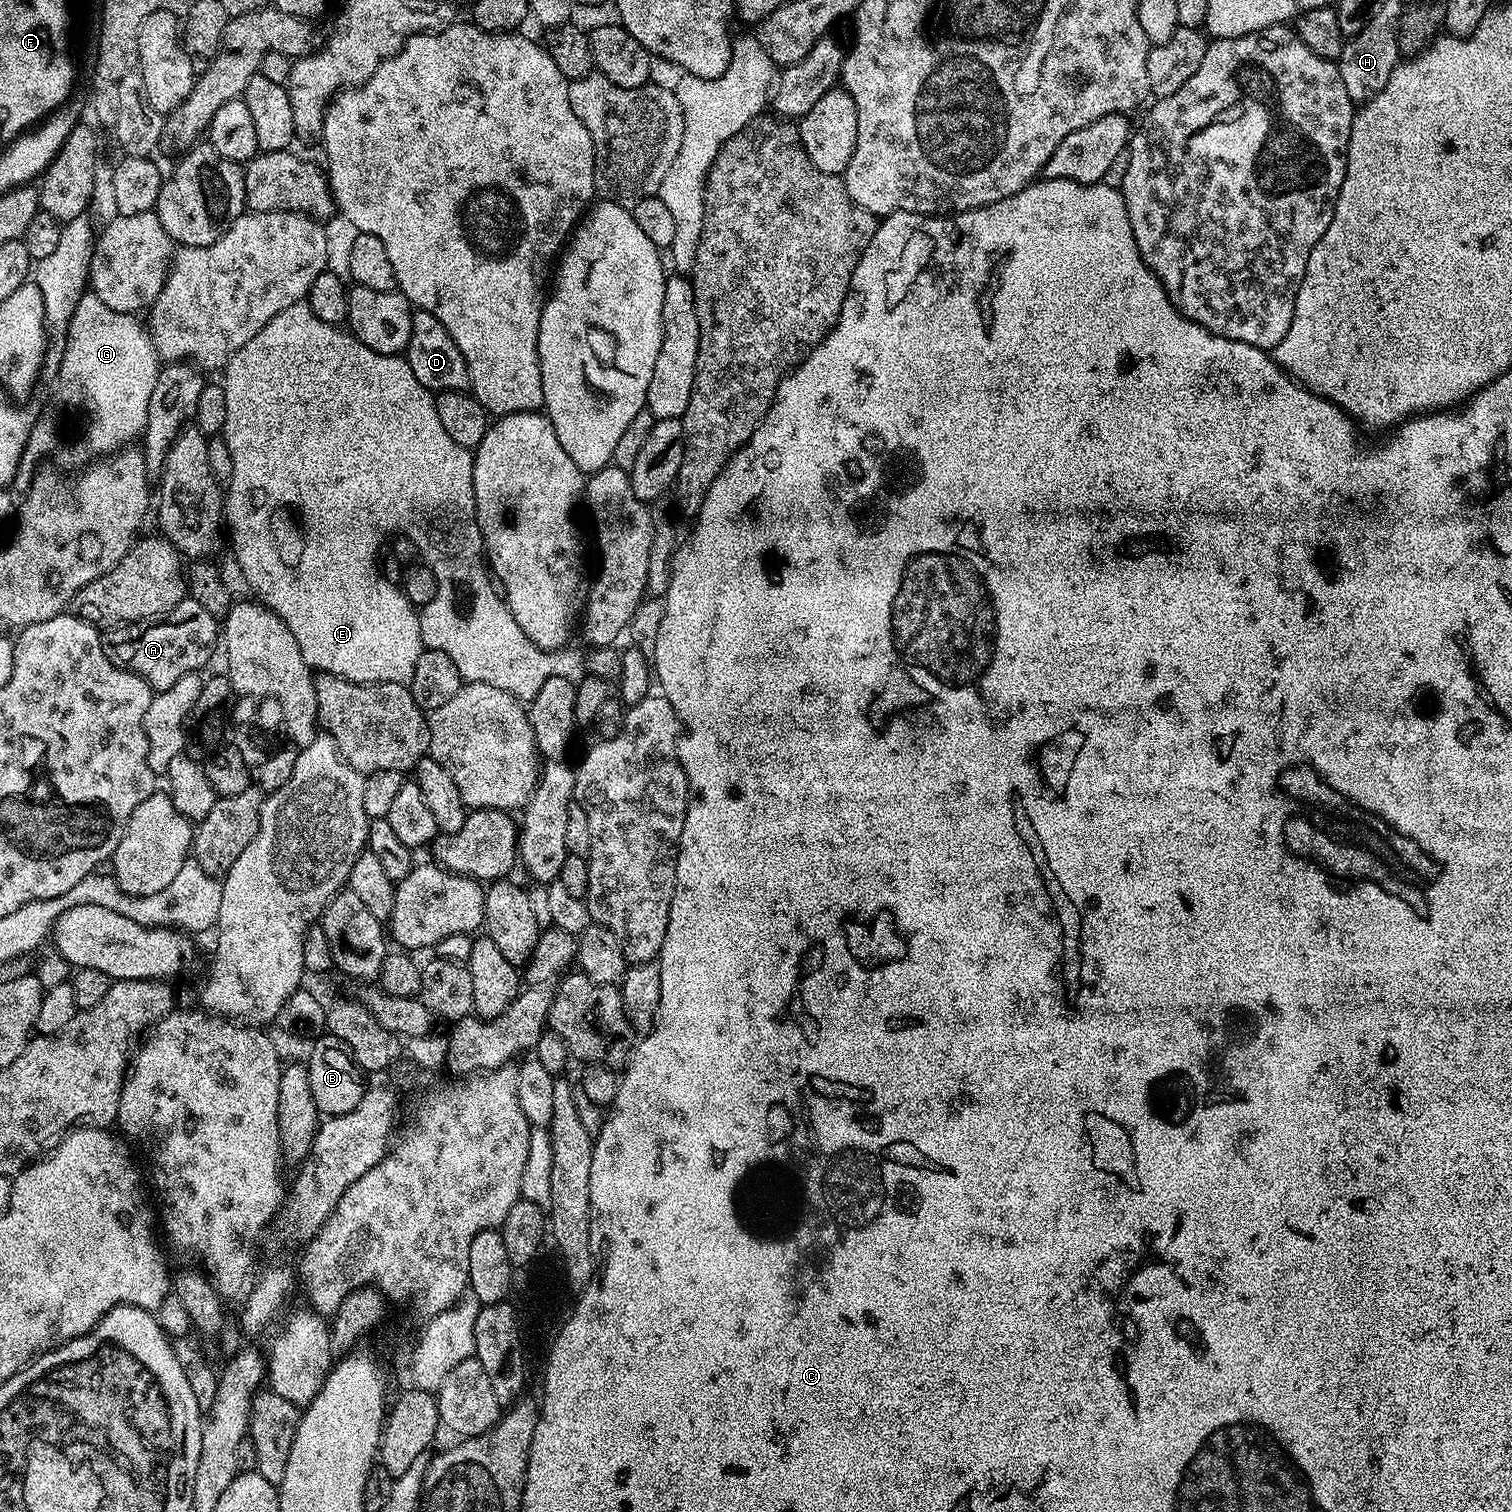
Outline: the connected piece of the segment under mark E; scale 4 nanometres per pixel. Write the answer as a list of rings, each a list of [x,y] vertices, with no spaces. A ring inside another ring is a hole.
[[[301,302],[270,318],[270,322],[266,322],[266,326],[262,326],[262,330],[258,330],[258,334],[254,334],[254,338],[246,342],[246,346],[242,346],[230,357],[222,375],[222,387],[226,394],[226,422],[222,438],[230,450],[232,462],[232,474],[226,484],[224,506],[230,548],[232,544],[236,564],[240,567],[245,582],[257,592],[255,595],[259,603],[265,604],[274,614],[278,614],[278,618],[282,618],[282,622],[286,622],[309,668],[317,673],[329,672],[332,676],[341,676],[344,680],[354,681],[356,684],[375,684],[382,681],[408,684],[413,678],[414,668],[423,649],[433,648],[442,650],[454,661],[454,666],[458,666],[461,681],[498,686],[498,690],[506,690],[521,702],[532,701],[542,684],[550,678],[568,678],[575,682],[584,679],[586,656],[583,651],[580,653],[578,649],[572,648],[573,646],[558,648],[547,653],[549,664],[540,664],[542,650],[534,646],[534,642],[530,642],[526,634],[522,634],[522,626],[513,624],[512,611],[490,575],[484,539],[476,521],[473,453],[458,446],[458,442],[454,442],[454,438],[446,434],[442,421],[438,418],[438,406],[432,389],[422,386],[422,382],[414,378],[414,370],[410,370],[403,355],[387,356],[370,350],[370,346],[357,340],[343,327],[319,320],[314,310],[310,310],[308,303]],[[393,534],[409,536],[418,546],[423,563],[431,566],[434,578],[438,578],[438,594],[434,594],[434,602],[419,609],[418,613],[415,605],[406,599],[403,589],[388,582],[380,567],[380,543],[383,542],[384,536],[391,537]]]

